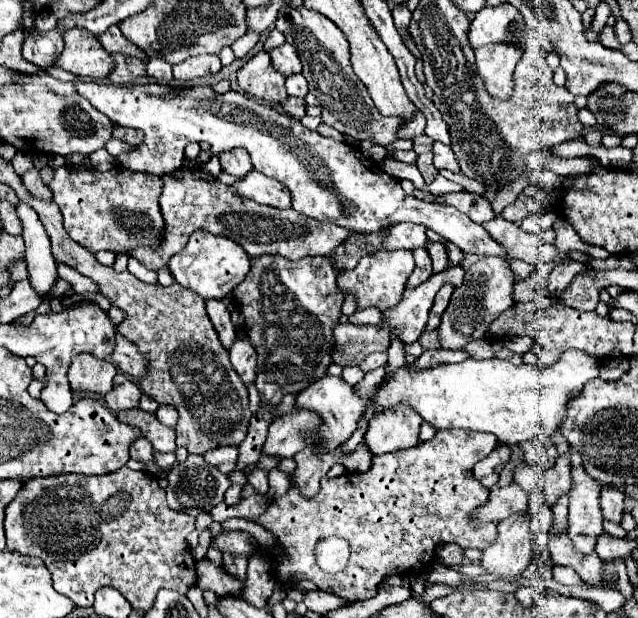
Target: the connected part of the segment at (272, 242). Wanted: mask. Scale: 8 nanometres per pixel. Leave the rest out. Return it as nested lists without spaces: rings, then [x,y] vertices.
[[[179,168],[163,178],[163,192],[159,198],[159,208],[163,214],[165,230],[163,240],[155,248],[135,248],[125,252],[127,256],[137,258],[145,268],[159,270],[167,266],[169,258],[181,248],[185,248],[189,236],[195,230],[207,230],[213,236],[225,236],[235,240],[243,246],[249,256],[263,256],[263,254],[281,254],[291,260],[299,260],[305,256],[327,254],[333,248],[341,246],[349,238],[349,230],[341,228],[331,222],[319,222],[307,216],[301,216],[297,210],[277,210],[269,206],[261,206],[253,200],[241,198],[235,194],[233,188],[215,180],[215,176],[207,174],[203,168]]]

